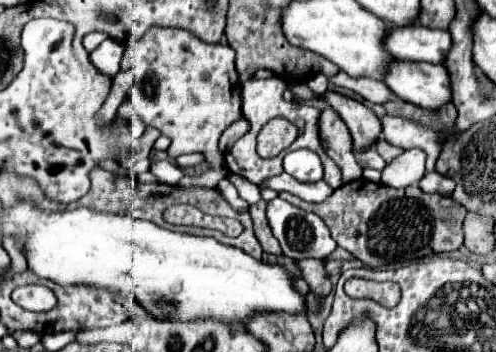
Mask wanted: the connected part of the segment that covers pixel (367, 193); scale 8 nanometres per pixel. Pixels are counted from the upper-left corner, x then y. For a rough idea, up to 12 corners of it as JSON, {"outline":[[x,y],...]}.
{"outline":[[356,179],[316,213],[368,267],[464,243],[466,209],[416,185]]}

